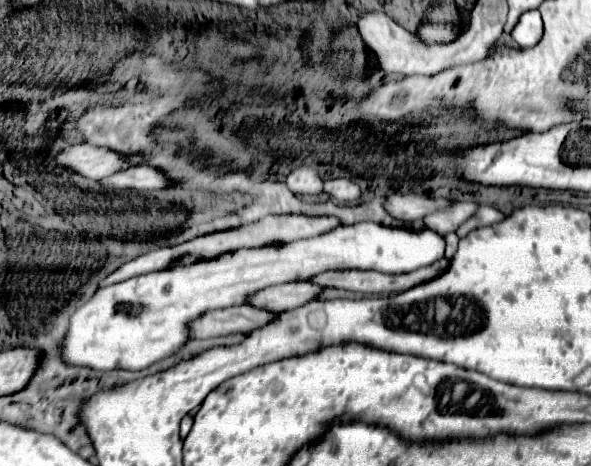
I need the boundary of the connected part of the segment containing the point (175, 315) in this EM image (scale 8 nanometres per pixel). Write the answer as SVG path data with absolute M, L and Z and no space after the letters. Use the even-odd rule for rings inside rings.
M356 222L352 226L336 226L334 230L292 240L284 244L266 244L262 248L238 248L236 252L224 252L222 256L200 260L186 266L174 266L160 272L150 272L144 276L134 276L130 280L106 286L96 290L96 294L74 312L70 320L70 328L66 334L66 340L62 344L62 358L76 366L88 366L96 370L142 370L148 368L154 362L160 362L172 354L176 354L188 340L190 340L190 322L200 318L200 314L208 310L220 310L228 306L240 306L246 304L250 294L276 286L286 282L298 282L298 280L310 280L316 274L328 272L328 270L378 270L386 274L402 274L412 272L416 268L428 266L444 256L444 238L436 234L434 230L406 230L406 228L390 228L374 222Z

